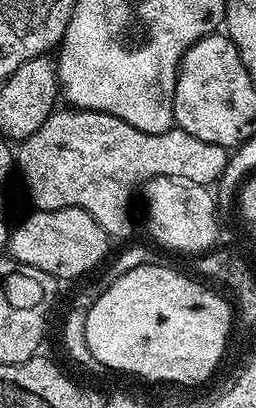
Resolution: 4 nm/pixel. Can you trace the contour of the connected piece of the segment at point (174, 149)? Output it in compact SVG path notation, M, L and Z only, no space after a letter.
M62 107L51 113L40 131L17 146L16 169L26 176L26 193L35 210L83 209L104 227L107 237L117 239L133 231L130 200L135 200L136 190L147 181L153 177L179 177L210 187L230 156L224 147L204 143L204 139L196 139L196 135L177 127L163 133L145 133L111 113Z

